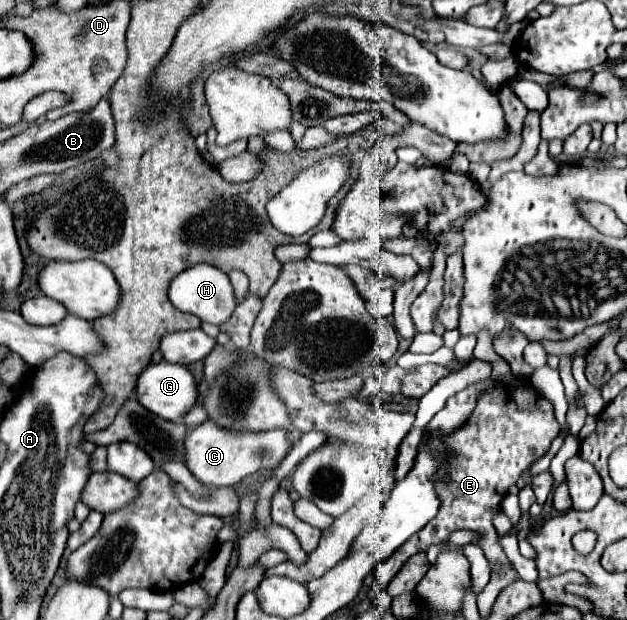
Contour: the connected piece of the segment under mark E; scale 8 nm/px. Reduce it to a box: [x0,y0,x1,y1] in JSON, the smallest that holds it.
[375,381,559,589]

